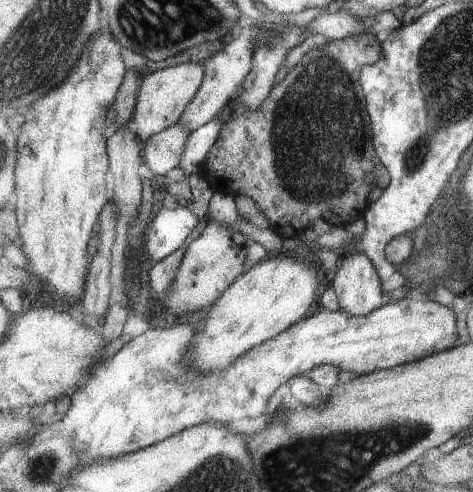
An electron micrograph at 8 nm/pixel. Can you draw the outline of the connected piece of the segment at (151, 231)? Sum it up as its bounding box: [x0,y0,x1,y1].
[140,206,199,262]

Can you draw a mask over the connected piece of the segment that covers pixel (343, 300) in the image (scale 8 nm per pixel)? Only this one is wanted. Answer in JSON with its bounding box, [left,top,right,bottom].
[331,252,386,317]

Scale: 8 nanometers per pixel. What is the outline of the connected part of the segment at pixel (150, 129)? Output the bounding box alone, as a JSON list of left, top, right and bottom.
[133,62,206,144]

